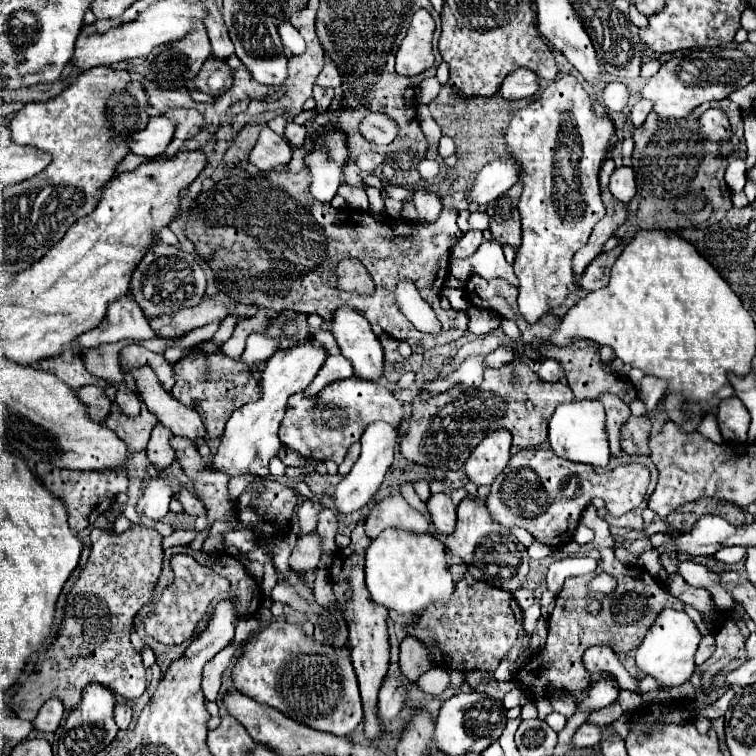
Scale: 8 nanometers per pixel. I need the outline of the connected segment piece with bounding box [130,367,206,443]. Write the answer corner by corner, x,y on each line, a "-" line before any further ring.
142,367
130,375
144,405
158,417
162,425
166,425
174,435
180,435
194,443
206,441
206,429
200,415
194,409
178,403
170,393
166,393
150,367

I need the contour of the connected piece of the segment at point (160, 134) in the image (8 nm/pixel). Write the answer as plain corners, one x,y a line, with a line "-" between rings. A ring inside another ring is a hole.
158,115
158,117
152,117
146,125
144,131
138,131
132,139
130,139
130,151
136,153
136,155
142,155
142,157
158,157
164,153
164,149
170,145
170,141
174,139
174,131
176,131
176,125
164,117
164,115

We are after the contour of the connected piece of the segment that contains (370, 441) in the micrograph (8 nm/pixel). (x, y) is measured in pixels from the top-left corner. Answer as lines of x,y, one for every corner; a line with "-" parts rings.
372,423
362,433
362,441
360,441
362,453
360,453
358,461
352,465
350,473
336,485
336,491
334,491
334,507
336,507
338,513
352,513
352,511
364,507
374,497
374,493
378,491
378,487
384,481
388,467
392,465
396,437
398,437
398,429
394,429
386,423

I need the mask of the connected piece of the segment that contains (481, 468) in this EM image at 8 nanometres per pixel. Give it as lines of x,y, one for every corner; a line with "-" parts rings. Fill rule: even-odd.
506,429
490,433
466,459
464,471
474,485
492,485
510,459
512,435

